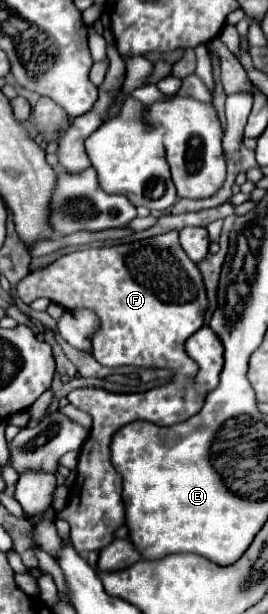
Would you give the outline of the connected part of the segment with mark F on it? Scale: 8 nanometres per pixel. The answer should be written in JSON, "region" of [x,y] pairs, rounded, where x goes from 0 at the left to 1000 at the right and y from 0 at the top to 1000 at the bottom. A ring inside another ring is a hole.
{"region":[[[660,376],[578,383],[563,389],[250,412],[183,435],[123,441],[93,454],[78,454],[63,464],[63,477],[71,487],[86,487],[93,493],[168,484],[183,490],[228,493],[250,507],[302,500],[354,507],[377,520],[377,536],[347,546],[347,581],[392,598],[623,598],[646,601],[660,611],[735,611],[735,591],[705,585],[683,562],[698,549],[713,549],[728,539],[757,533],[772,480],[735,432],[698,419],[683,402],[668,399]]]}

